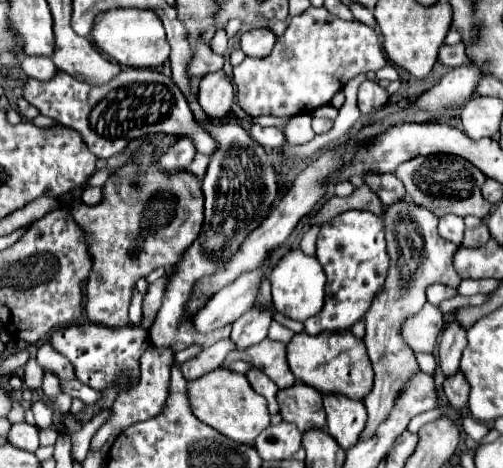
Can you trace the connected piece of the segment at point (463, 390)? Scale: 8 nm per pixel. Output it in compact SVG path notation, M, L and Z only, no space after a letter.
M461 371L457 373L457 377L453 377L453 381L443 383L443 393L455 411L461 411L467 405L469 385L465 385L465 377L461 377Z

